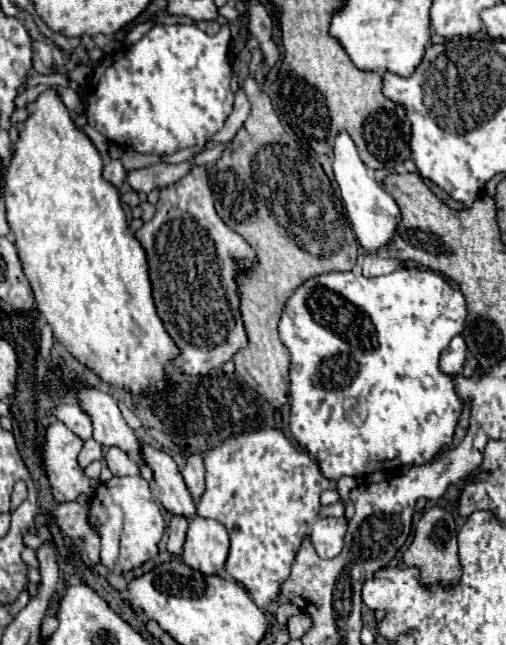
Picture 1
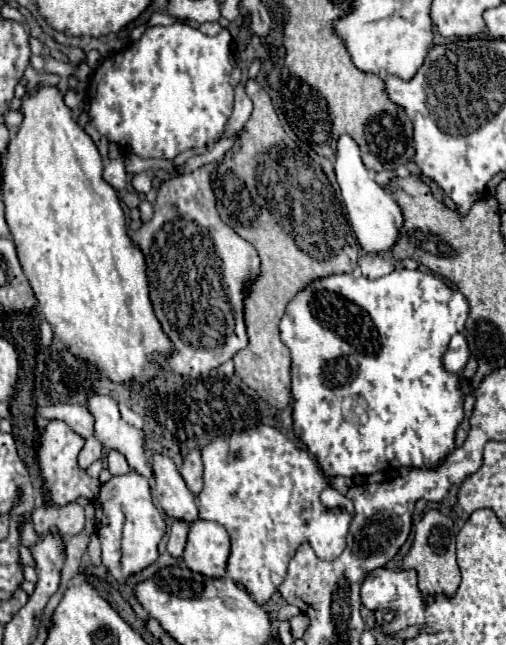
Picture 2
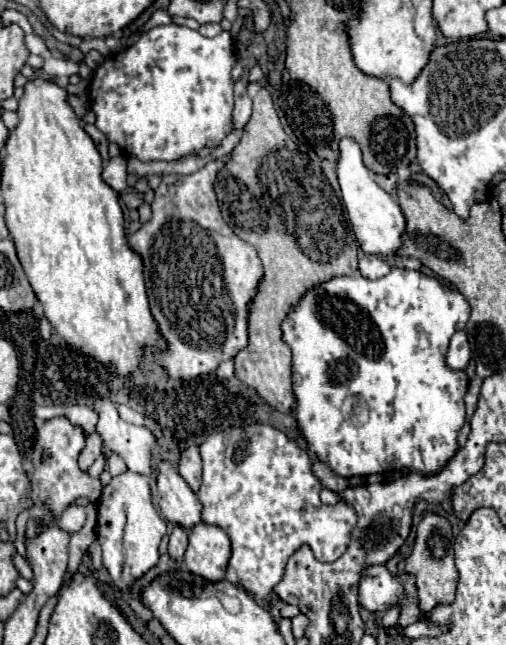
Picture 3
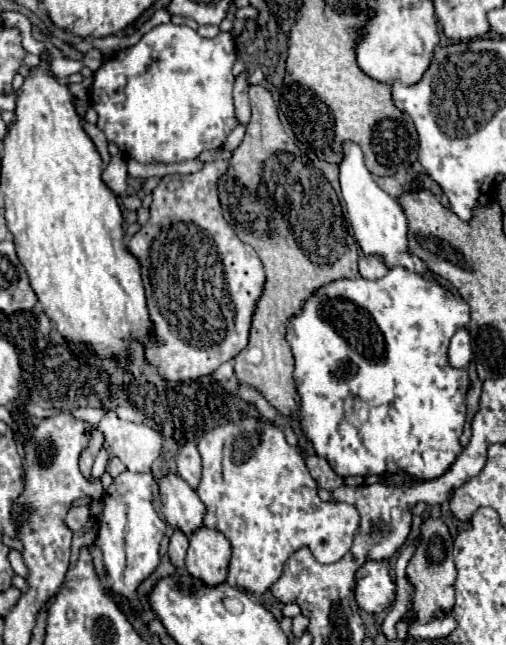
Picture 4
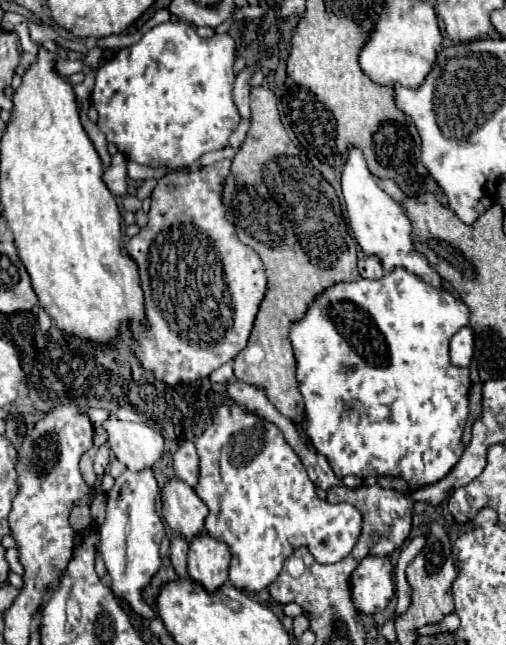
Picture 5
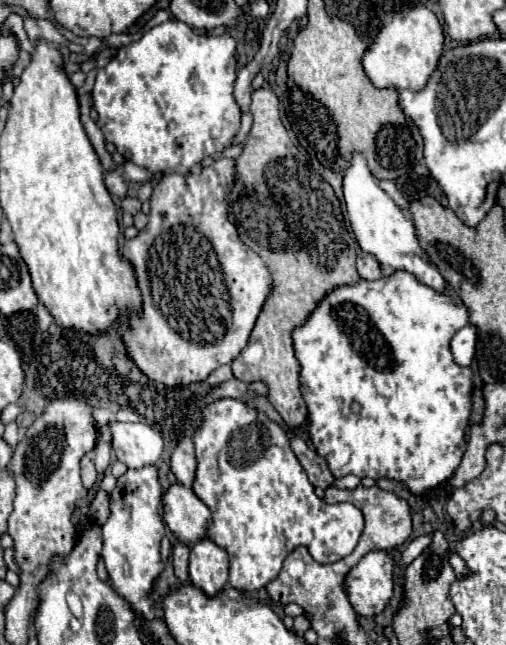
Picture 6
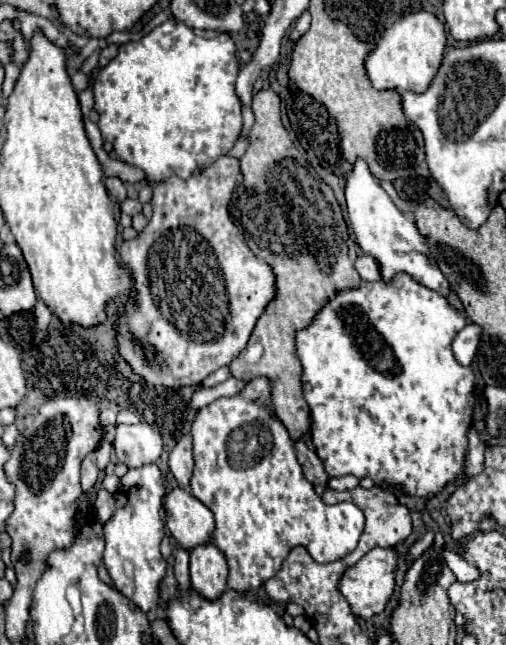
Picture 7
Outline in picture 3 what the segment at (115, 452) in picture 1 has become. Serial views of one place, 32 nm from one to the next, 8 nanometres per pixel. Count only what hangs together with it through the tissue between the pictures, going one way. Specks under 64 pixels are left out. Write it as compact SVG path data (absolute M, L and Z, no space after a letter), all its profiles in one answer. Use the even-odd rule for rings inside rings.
M108 454L106 462L108 462L108 472L112 476L118 476L118 474L122 474L122 472L128 470L126 464L124 464L124 460L120 460L120 456L116 456L116 454Z

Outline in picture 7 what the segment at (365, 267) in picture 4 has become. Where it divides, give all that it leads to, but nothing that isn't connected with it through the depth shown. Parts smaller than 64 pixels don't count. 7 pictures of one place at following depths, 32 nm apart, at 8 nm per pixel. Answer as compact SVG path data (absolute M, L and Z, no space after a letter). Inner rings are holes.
M360 256L358 260L356 260L356 270L358 270L358 274L360 274L360 278L362 280L380 280L382 278L382 274L380 274L380 266L376 264L376 258L374 256Z

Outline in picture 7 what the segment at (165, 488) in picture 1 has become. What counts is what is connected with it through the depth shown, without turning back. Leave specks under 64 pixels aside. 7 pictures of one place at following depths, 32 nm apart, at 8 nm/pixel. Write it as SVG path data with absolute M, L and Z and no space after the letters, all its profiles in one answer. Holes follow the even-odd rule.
M174 488L164 496L166 526L176 538L176 544L192 550L198 544L212 540L214 516L208 506L194 498L184 488Z

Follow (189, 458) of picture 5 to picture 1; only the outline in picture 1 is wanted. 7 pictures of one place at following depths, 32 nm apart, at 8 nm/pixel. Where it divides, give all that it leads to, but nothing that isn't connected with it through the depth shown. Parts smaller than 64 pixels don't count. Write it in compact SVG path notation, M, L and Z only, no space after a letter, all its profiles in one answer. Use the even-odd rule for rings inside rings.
M192 454L186 460L186 466L182 470L182 478L184 478L184 482L186 482L186 486L188 486L188 490L190 490L196 504L198 504L198 500L204 494L204 488L206 488L204 472L206 472L206 468L204 468L204 462L198 454Z

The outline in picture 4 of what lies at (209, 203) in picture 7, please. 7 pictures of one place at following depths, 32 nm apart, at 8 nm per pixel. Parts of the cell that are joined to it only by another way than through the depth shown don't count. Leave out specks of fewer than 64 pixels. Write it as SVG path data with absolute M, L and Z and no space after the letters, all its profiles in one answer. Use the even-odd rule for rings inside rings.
M214 160L188 176L164 176L158 188L152 192L154 200L150 204L150 220L128 240L130 252L140 260L142 266L148 310L154 322L156 342L144 344L146 358L150 364L158 366L160 374L170 382L186 382L208 376L222 362L232 360L240 350L246 348L252 314L264 286L266 276L256 250L250 244L244 244L222 216L216 182L226 172L226 166L226 160Z

